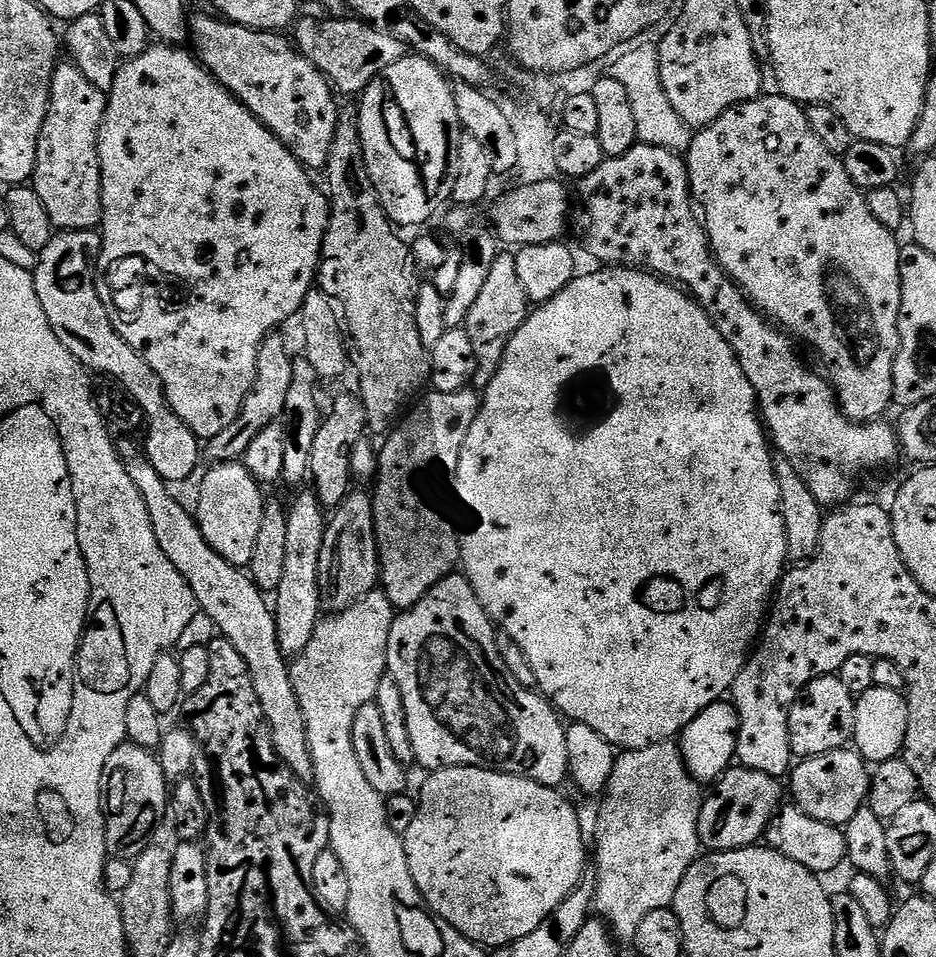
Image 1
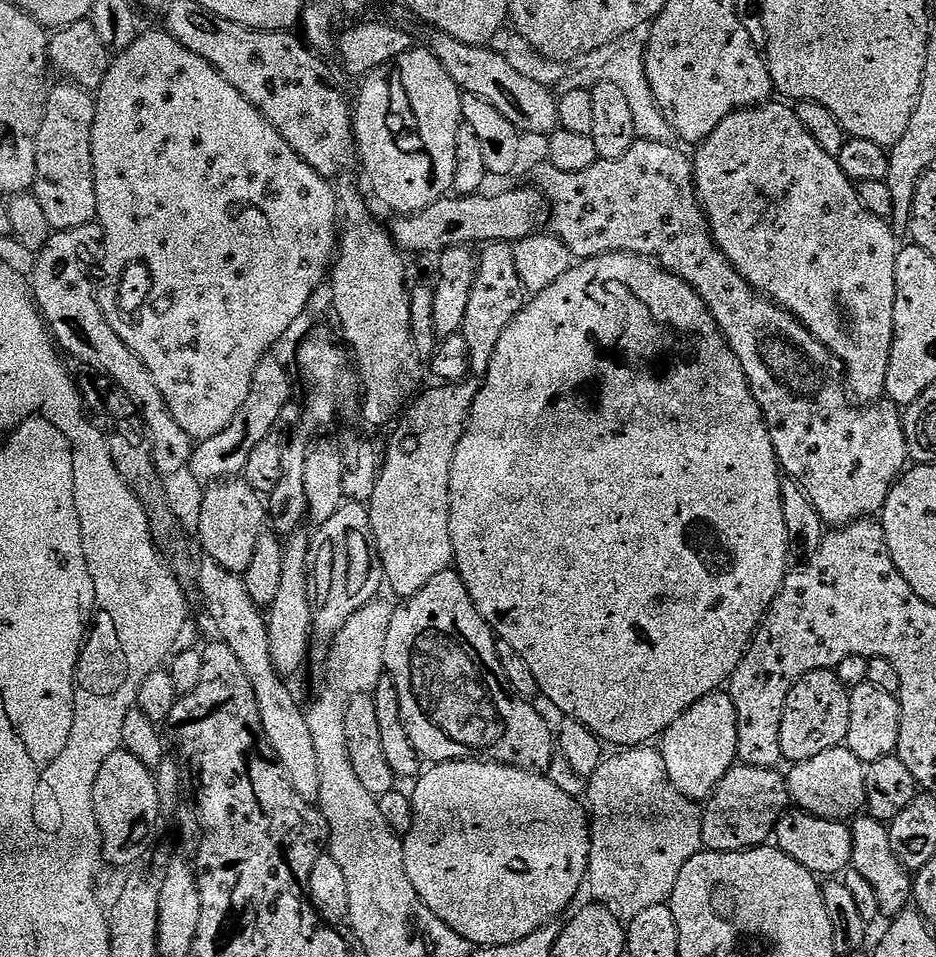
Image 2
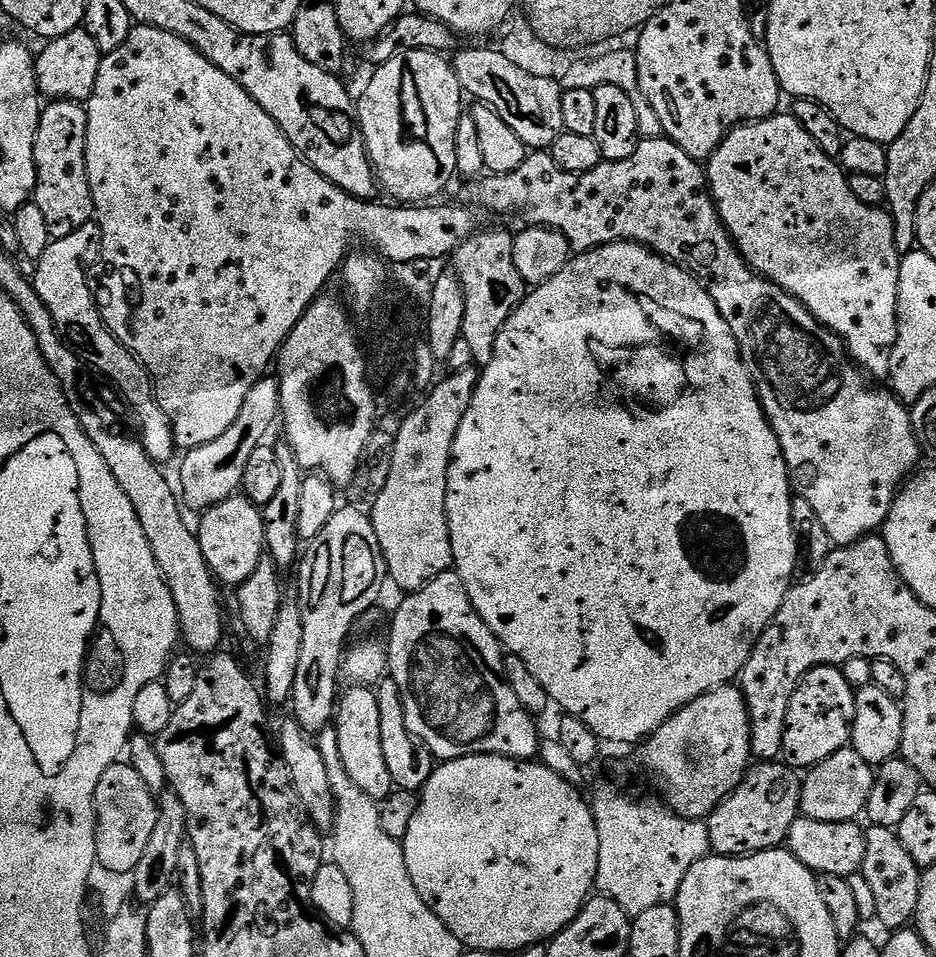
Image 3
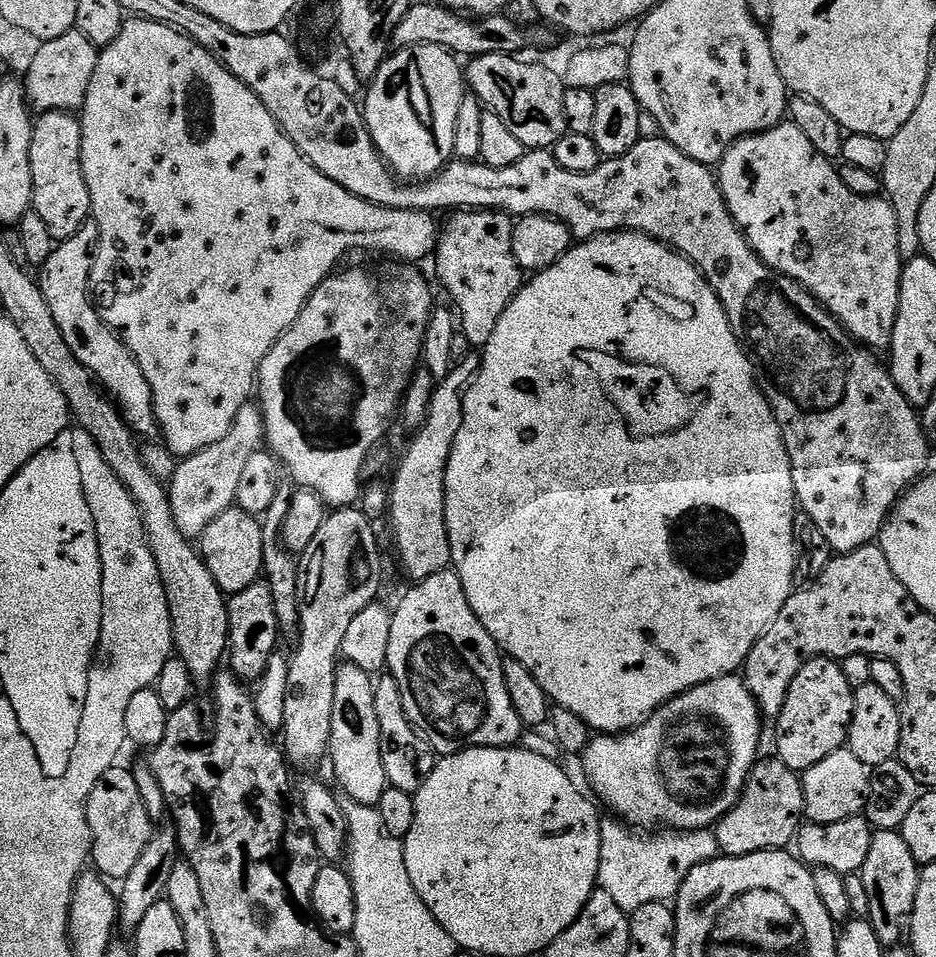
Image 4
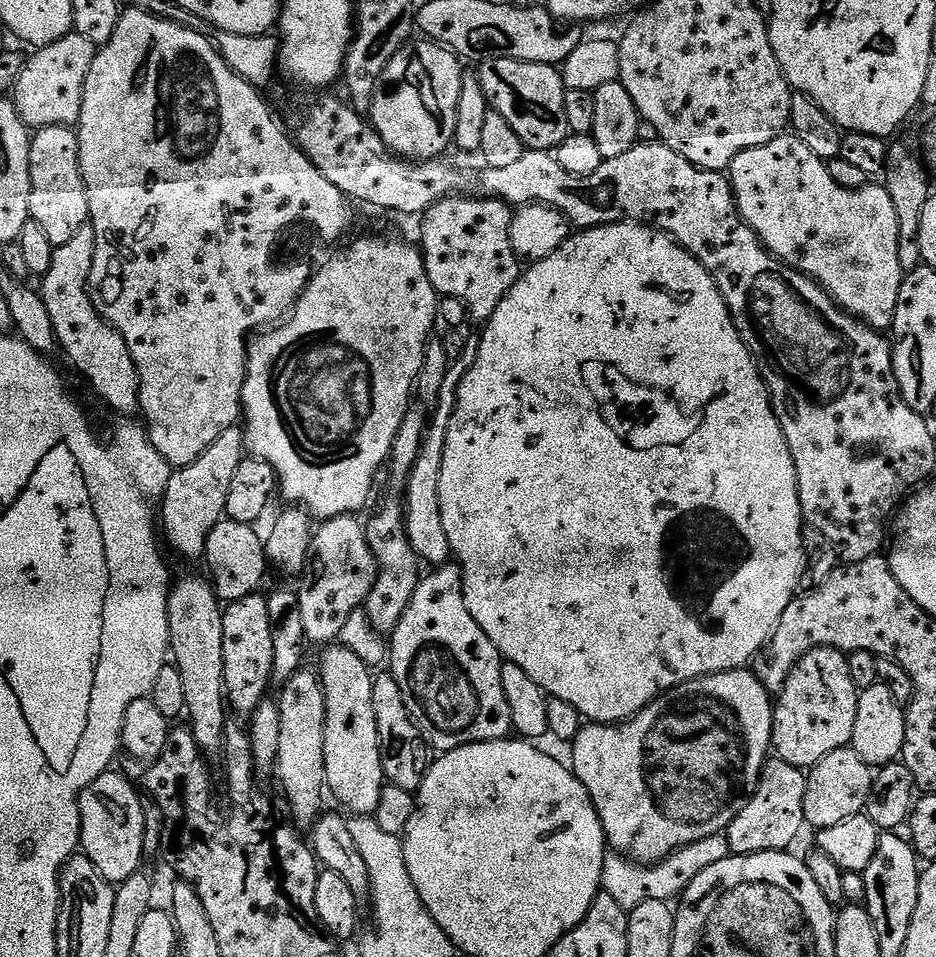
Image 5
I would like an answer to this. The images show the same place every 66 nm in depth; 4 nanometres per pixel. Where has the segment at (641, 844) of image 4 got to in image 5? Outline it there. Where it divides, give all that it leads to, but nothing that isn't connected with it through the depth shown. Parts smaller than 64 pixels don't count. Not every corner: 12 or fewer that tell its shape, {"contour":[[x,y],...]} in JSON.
{"contour":[[727,835],[702,838],[658,864],[633,863],[624,888],[606,866],[601,889],[624,909],[675,901],[729,855]]}

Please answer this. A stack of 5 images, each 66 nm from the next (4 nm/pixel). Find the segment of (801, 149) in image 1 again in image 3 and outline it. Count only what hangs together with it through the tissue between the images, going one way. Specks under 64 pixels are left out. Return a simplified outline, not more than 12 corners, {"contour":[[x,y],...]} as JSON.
{"contour":[[790,114],[706,161],[724,229],[869,377],[898,338],[883,207]]}

